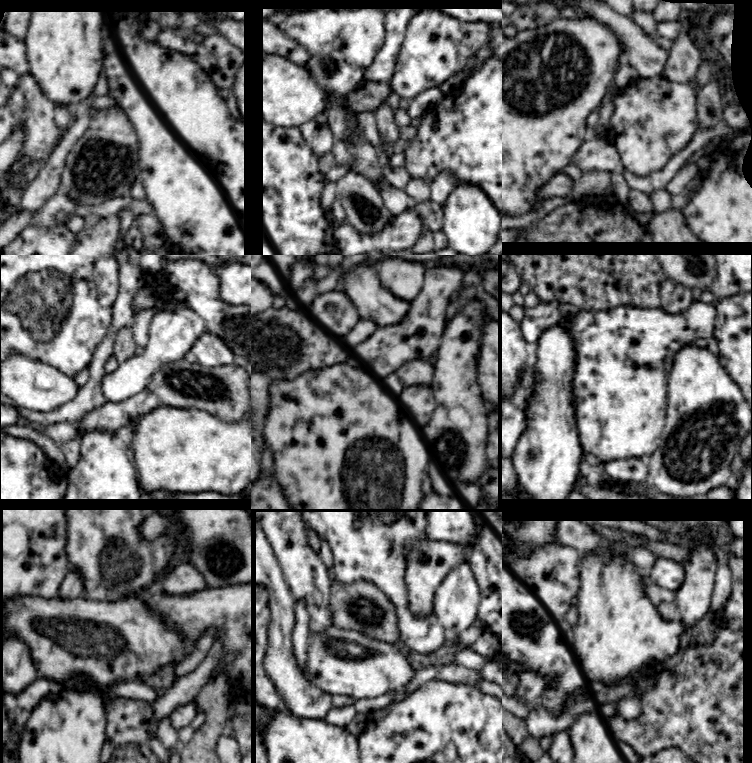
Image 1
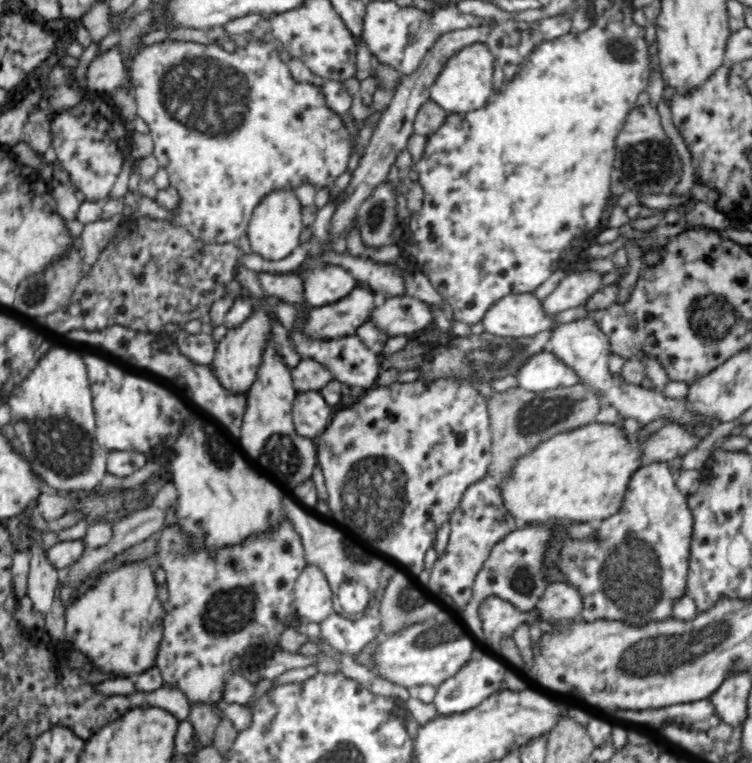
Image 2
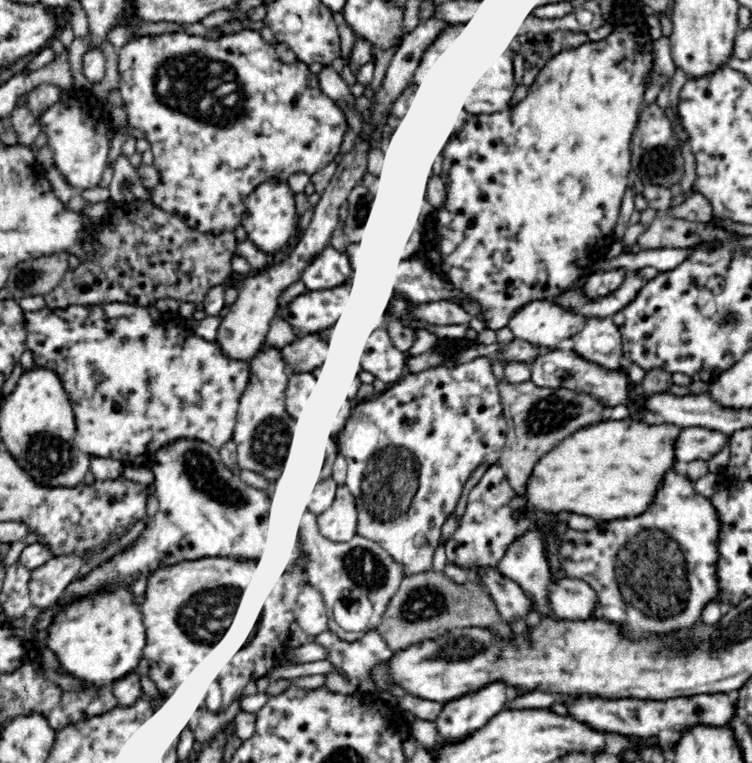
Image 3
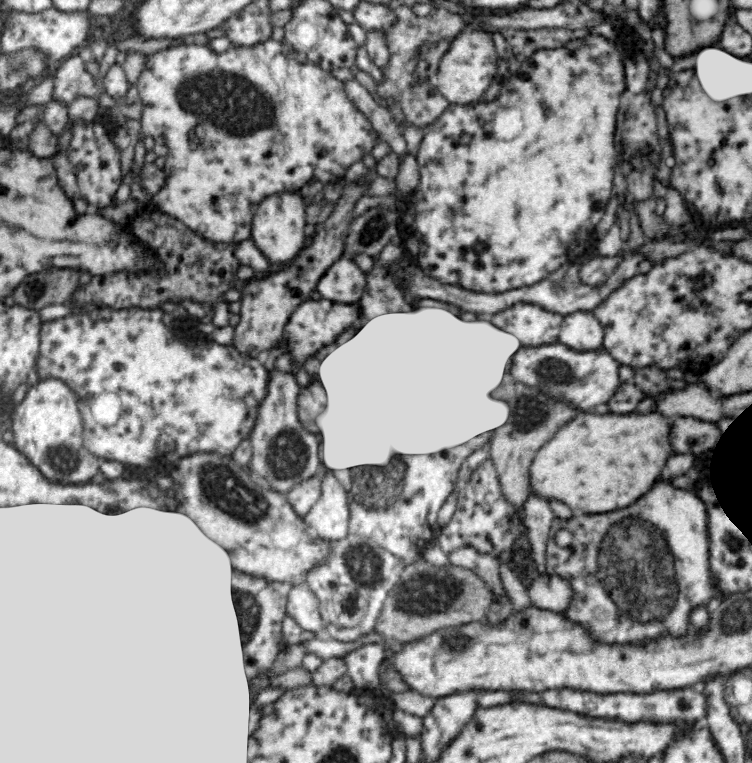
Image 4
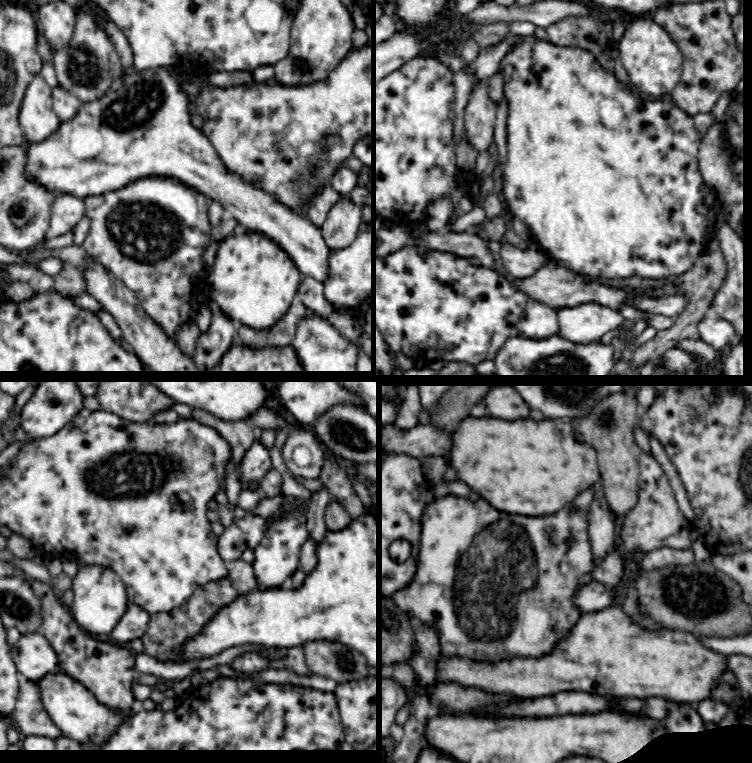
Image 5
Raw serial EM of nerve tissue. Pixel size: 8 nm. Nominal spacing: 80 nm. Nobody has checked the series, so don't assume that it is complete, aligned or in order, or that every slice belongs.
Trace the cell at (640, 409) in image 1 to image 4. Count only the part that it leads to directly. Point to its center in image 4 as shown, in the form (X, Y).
(164, 374)

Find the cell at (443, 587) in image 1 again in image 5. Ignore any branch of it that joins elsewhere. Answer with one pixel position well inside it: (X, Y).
(66, 211)

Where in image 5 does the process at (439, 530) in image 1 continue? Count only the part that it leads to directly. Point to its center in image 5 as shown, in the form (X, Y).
(36, 119)

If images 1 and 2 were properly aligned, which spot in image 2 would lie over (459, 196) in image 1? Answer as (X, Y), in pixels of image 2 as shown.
(289, 192)

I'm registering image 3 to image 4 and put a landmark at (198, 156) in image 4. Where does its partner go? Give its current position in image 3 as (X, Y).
(183, 149)

